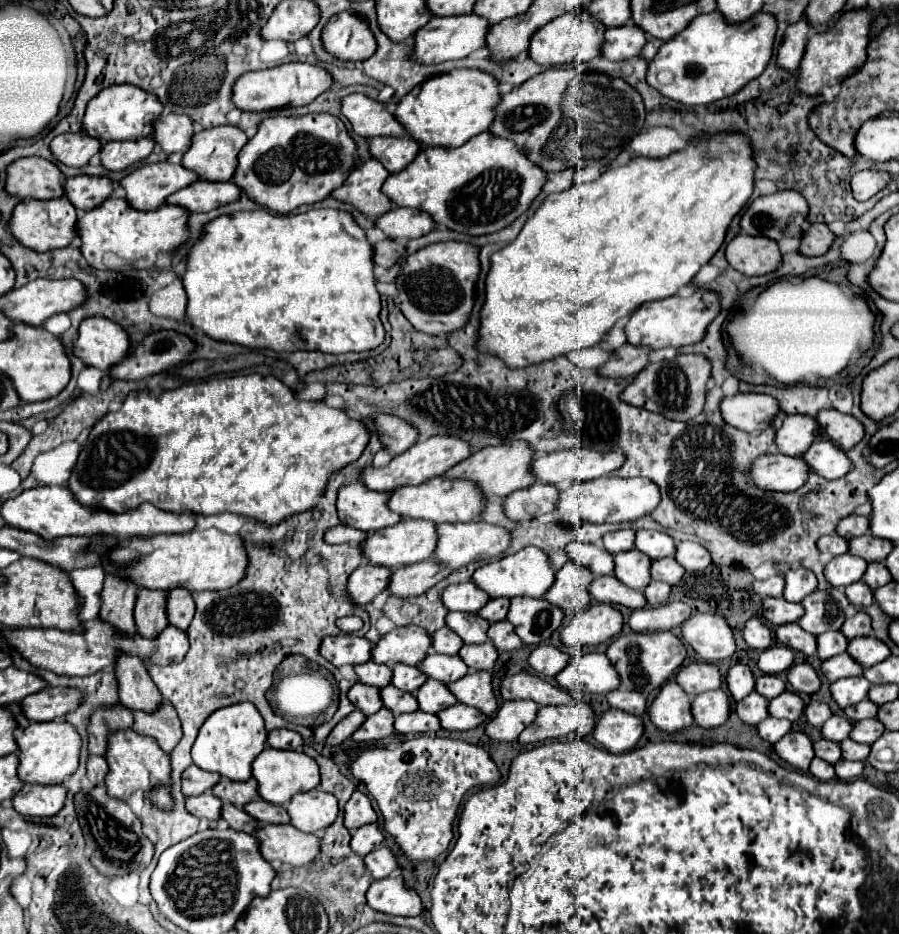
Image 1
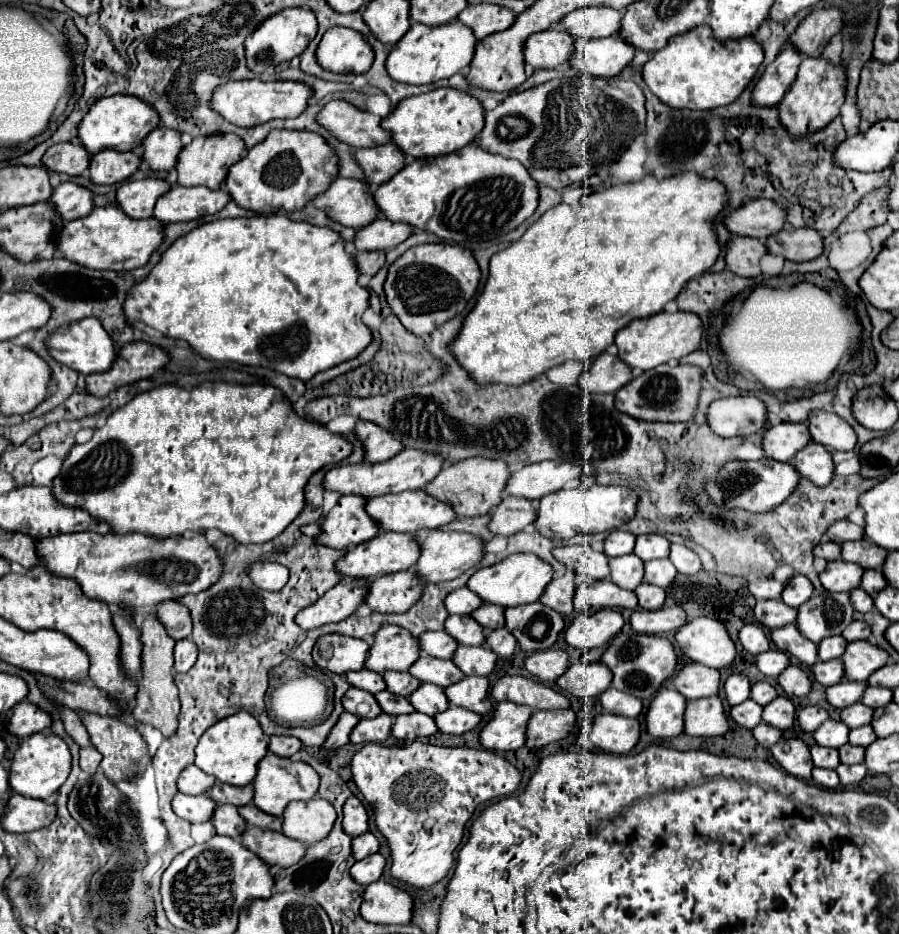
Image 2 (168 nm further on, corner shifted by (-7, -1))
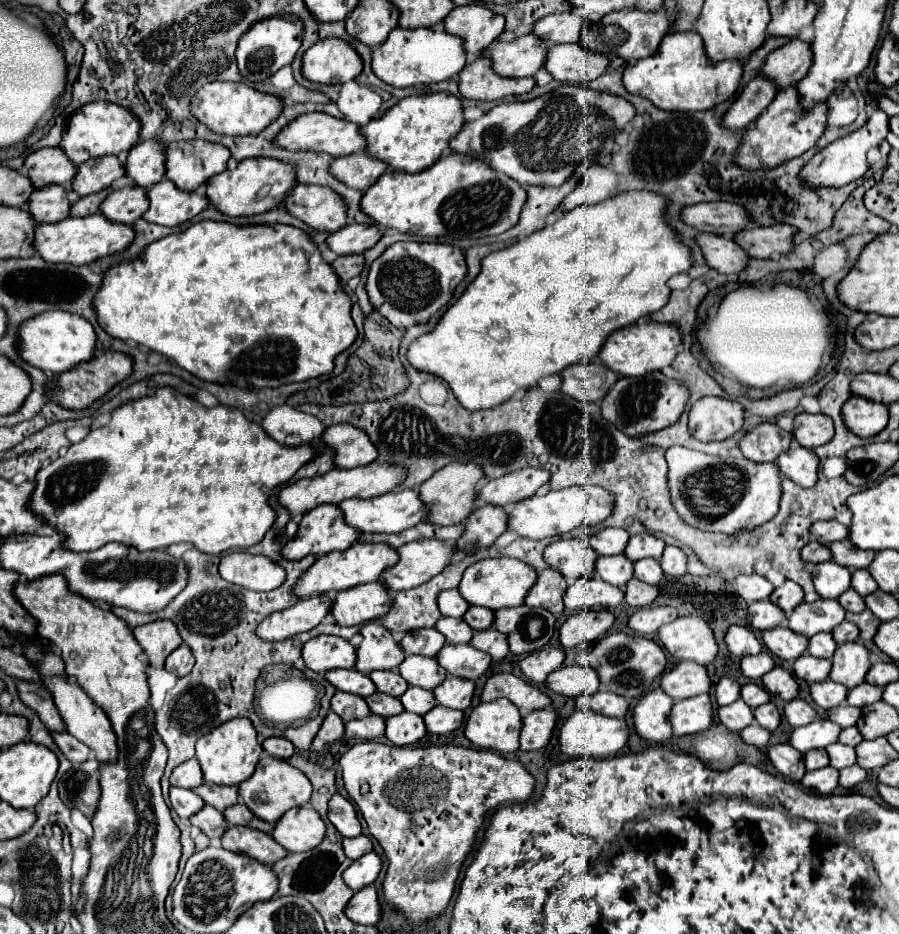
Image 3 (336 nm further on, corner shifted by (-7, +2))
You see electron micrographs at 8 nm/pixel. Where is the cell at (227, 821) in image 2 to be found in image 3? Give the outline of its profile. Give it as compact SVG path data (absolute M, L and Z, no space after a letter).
M204 806L198 814L190 816L190 824L198 826L210 840L220 840L220 836L228 828L224 824L224 814L216 812L216 808L208 808L208 806Z

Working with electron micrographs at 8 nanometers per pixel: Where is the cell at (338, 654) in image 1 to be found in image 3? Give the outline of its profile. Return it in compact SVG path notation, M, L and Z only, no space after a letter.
M318 636L302 646L302 658L306 668L314 672L328 672L334 668L354 668L354 646L338 636Z

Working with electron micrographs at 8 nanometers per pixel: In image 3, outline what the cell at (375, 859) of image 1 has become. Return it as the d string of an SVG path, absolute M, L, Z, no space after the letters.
M370 852L358 860L354 860L348 870L344 870L344 882L354 890L362 890L364 886L370 886L378 874L380 874L380 868L382 868L382 862L378 858L376 852Z

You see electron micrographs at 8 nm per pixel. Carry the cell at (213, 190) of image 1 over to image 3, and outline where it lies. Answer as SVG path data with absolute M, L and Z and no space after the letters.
M166 178L148 190L148 200L150 206L142 218L158 226L180 226L208 206L208 198L204 194L180 192Z

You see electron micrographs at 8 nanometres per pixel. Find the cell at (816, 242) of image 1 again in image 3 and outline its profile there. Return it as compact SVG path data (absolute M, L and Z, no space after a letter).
M788 224L774 226L748 226L734 234L734 242L746 250L750 258L770 258L774 254L788 254L794 248L792 236L796 228Z

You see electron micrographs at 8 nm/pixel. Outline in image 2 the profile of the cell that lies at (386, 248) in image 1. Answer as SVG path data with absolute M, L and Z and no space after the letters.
M358 251L358 269L366 275L376 275L386 265L386 251Z

